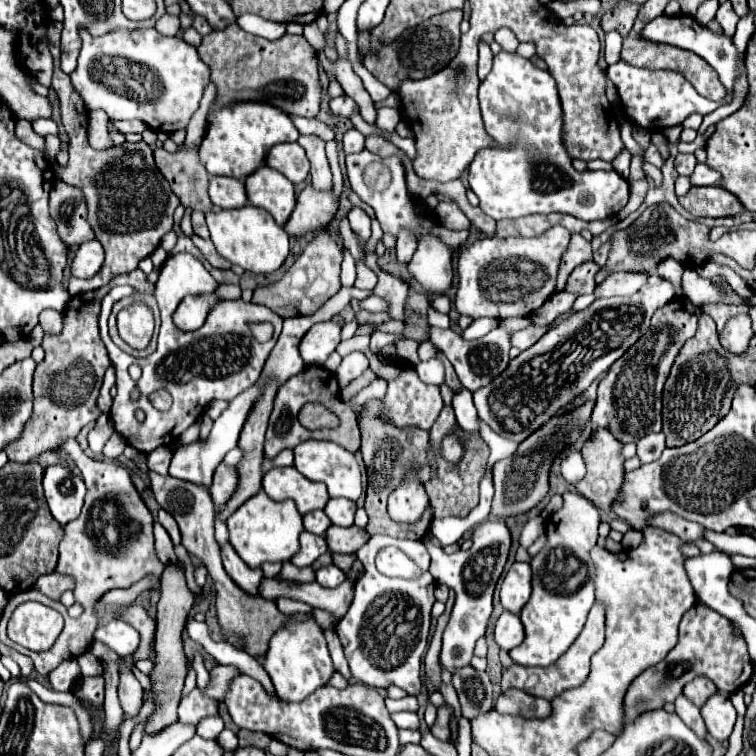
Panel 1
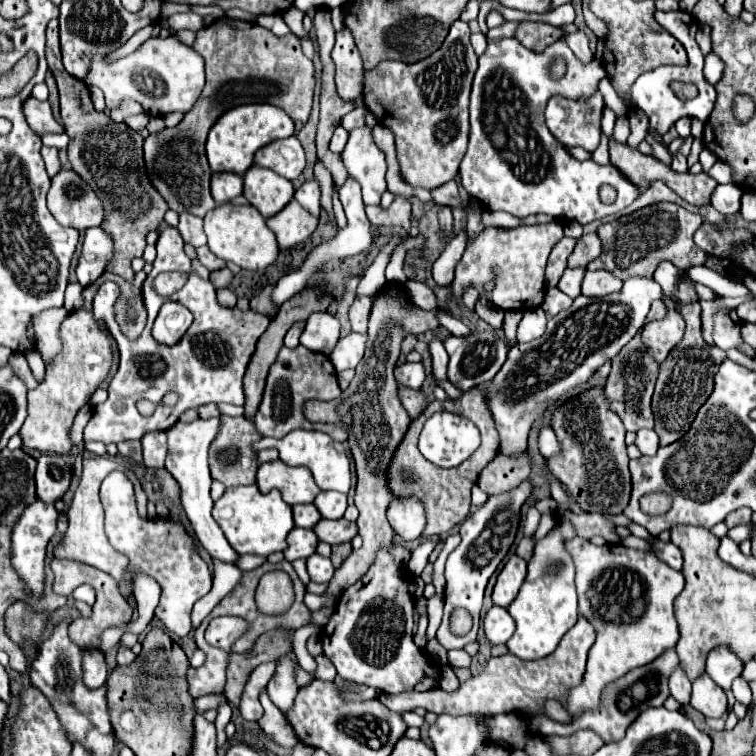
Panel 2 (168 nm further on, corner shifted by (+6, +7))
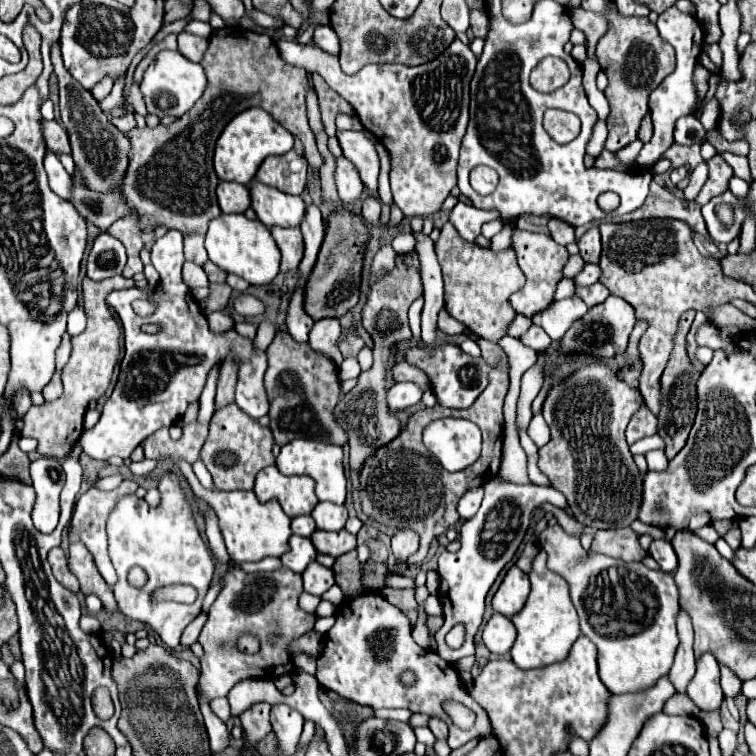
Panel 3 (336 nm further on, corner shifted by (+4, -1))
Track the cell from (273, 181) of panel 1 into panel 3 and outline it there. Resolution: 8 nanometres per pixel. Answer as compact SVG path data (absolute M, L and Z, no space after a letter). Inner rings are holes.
M253 181L251 185L251 207L257 213L257 219L265 227L295 227L305 215L305 203L297 195L283 193L275 187Z

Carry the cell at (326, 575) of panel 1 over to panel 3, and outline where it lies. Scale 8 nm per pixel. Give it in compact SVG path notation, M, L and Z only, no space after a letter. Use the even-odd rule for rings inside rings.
M313 561L309 563L309 567L303 571L303 583L305 583L305 591L311 595L321 595L325 589L329 589L335 581L333 581L333 569L323 567L321 563Z

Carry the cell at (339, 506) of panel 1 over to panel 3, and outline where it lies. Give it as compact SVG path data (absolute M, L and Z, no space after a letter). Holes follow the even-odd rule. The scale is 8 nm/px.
M319 503L311 517L317 523L317 529L323 531L339 531L345 527L347 521L347 509L345 505L335 505L335 503Z

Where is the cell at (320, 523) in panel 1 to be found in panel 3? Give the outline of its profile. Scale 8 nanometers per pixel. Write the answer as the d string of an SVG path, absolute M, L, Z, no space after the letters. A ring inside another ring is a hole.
M301 515L301 517L295 517L291 521L291 529L295 535L301 535L301 537L311 537L311 533L317 529L315 521L311 515Z

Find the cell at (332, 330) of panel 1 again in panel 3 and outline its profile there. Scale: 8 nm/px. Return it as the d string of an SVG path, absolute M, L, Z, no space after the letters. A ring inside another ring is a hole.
M321 319L313 325L313 329L309 333L309 345L319 355L325 355L335 365L341 365L343 357L337 347L339 335L341 335L341 325L337 319Z

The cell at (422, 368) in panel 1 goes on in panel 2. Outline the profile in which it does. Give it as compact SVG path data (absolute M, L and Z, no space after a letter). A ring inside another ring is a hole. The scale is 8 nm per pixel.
M403 363L395 367L395 381L399 385L407 385L411 389L419 389L425 381L423 363Z

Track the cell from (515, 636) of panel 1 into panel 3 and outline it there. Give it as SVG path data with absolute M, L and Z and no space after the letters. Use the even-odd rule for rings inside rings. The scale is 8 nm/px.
M495 613L483 629L483 643L491 653L503 655L511 649L513 641L515 641L515 627L511 619L507 619L501 613Z

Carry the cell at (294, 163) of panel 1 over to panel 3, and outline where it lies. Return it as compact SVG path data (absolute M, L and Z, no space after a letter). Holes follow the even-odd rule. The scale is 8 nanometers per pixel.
M293 149L285 155L277 155L277 157L267 157L255 179L265 183L265 185L273 185L283 193L291 193L291 195L301 195L301 191L305 189L305 175L307 175L307 159L297 155Z

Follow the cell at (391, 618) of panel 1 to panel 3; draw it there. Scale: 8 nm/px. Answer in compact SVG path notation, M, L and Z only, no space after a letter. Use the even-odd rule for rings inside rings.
M367 591L353 599L347 599L339 611L337 621L329 629L321 655L317 657L317 681L341 697L369 705L373 709L383 707L405 707L413 713L427 713L431 717L441 717L449 723L449 747L457 749L471 739L493 735L491 721L487 713L469 697L461 679L457 681L457 671L451 663L445 663L437 653L423 651L411 637L409 619L391 605L381 593ZM405 671L415 673L413 685L403 685L401 675ZM445 701L457 701L469 707L477 719L467 731L453 725L451 717L443 711Z

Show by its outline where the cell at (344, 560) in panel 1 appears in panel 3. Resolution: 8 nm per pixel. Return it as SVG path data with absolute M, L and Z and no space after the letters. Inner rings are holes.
M349 551L335 559L333 565L335 571L335 583L341 587L345 599L351 599L353 595L361 595L361 563L357 559L357 551Z

